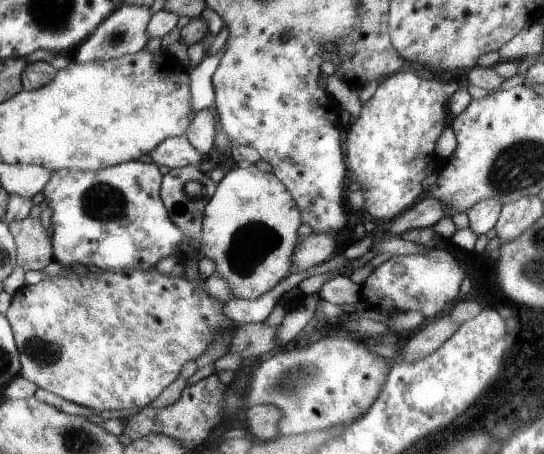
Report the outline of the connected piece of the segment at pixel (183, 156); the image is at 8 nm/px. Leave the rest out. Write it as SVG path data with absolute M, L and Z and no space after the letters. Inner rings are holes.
M183 135L165 138L149 152L149 157L153 164L169 169L193 165L201 159L199 152Z

